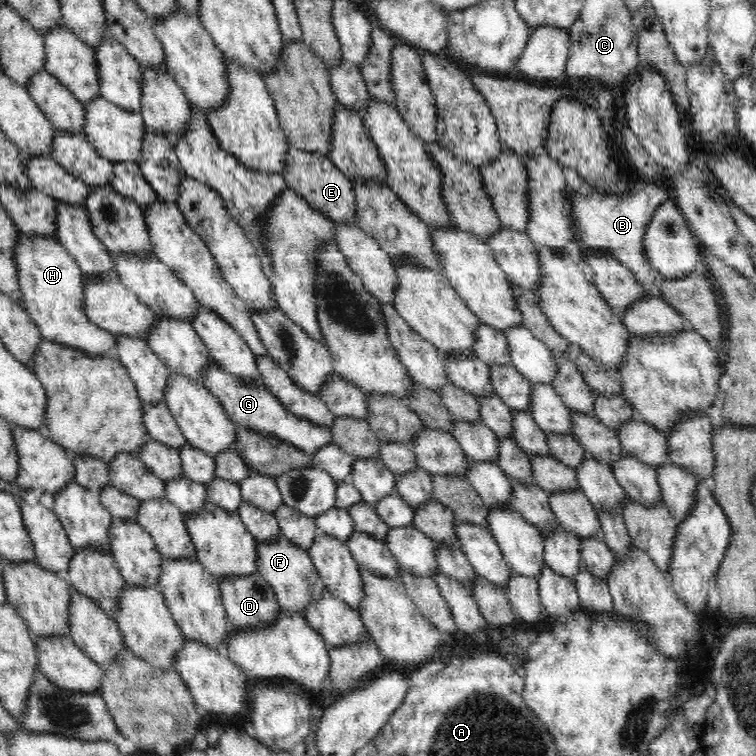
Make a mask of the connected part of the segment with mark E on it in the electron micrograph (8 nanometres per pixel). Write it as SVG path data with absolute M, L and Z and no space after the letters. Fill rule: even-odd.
M289 147L284 159L287 168L283 170L282 175L285 176L287 187L300 194L314 209L335 223L357 224L357 203L353 182L334 166L328 156Z

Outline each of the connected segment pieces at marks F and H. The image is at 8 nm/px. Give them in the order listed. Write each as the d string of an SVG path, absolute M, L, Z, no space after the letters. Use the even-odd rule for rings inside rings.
M282 533L276 542L261 542L256 538L256 556L256 569L272 586L274 595L276 595L276 602L283 610L302 614L304 608L308 604L312 604L312 600L320 600L324 594L328 593L326 585L307 551L296 546Z
M19 232L16 248L18 281L22 289L22 306L46 340L72 347L88 356L113 354L116 337L88 319L85 312L84 276L80 265L63 246L44 235Z

